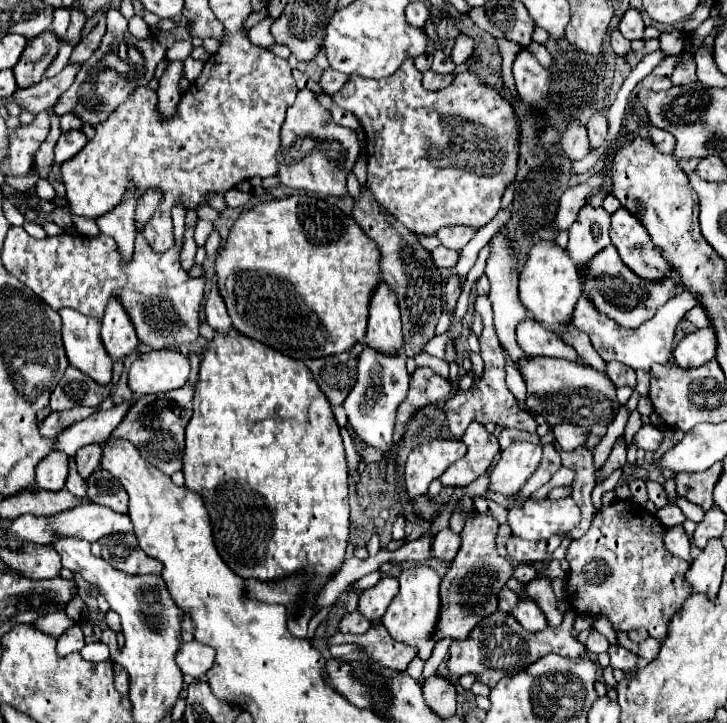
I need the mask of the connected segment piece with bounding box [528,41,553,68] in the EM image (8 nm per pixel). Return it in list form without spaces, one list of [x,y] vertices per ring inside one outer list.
[[[532,41],[528,46],[528,49],[534,54],[534,56],[543,67],[551,67],[551,65],[553,64],[553,59],[543,44]]]

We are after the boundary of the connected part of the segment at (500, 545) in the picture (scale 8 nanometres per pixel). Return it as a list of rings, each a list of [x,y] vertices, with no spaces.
[[[505,522],[499,527],[497,537],[496,537],[496,548],[500,556],[507,557],[506,542],[511,536],[511,530]]]

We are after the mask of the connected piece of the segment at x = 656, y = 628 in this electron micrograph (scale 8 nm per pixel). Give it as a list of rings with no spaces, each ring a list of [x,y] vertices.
[[[615,500],[603,506],[585,536],[571,540],[567,550],[569,576],[565,602],[581,616],[607,616],[615,632],[645,628],[651,638],[663,642],[667,626],[683,602],[691,596],[685,582],[687,560],[681,560],[663,546],[665,526],[657,516],[631,500]]]

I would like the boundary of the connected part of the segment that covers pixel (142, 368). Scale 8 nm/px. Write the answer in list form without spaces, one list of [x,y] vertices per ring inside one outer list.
[[[173,350],[141,354],[129,368],[129,388],[135,396],[177,390],[187,384],[189,358]]]

